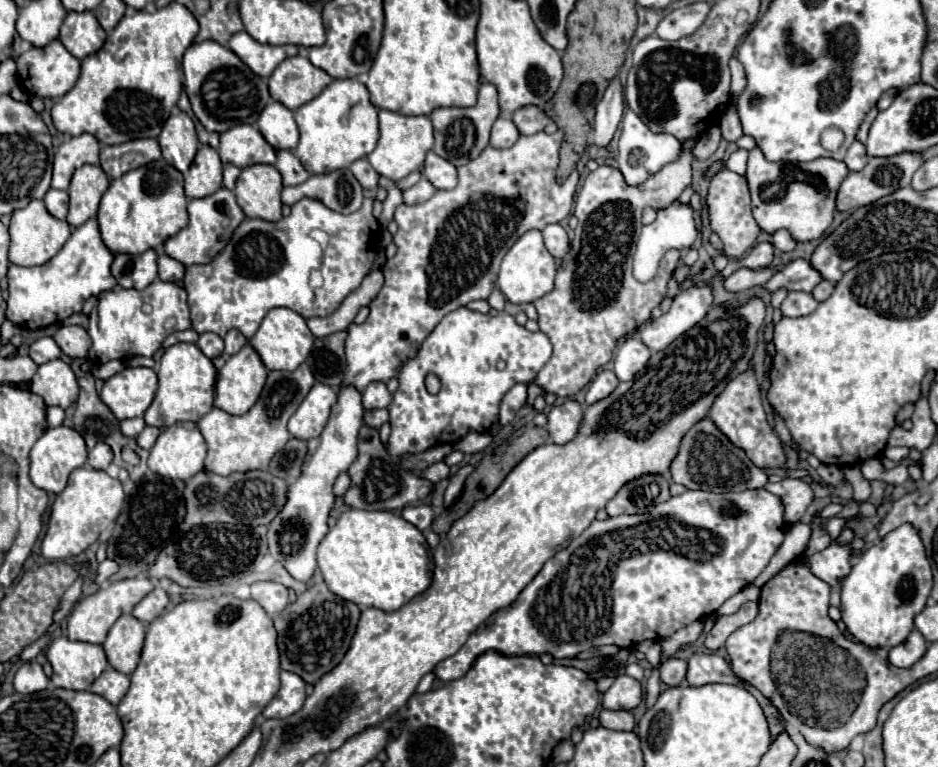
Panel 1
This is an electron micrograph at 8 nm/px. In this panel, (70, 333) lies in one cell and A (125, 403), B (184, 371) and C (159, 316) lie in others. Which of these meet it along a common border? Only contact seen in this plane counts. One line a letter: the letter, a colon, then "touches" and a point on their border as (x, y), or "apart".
A: apart
B: apart
C: touches (90, 343)

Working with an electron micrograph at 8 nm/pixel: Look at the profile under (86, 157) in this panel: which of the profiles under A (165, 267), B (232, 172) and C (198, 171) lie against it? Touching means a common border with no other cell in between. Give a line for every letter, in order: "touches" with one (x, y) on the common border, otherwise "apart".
A: apart
B: apart
C: apart

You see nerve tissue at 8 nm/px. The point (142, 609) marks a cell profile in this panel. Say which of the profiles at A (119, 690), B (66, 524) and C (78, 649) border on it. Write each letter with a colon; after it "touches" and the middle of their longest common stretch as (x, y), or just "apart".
A: apart
B: apart
C: apart

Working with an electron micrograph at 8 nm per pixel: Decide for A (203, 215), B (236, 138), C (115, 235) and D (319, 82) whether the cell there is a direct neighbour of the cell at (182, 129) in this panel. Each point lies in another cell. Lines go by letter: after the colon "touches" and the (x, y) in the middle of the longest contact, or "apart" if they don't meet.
A: apart
B: apart
C: touches (171, 165)
D: apart

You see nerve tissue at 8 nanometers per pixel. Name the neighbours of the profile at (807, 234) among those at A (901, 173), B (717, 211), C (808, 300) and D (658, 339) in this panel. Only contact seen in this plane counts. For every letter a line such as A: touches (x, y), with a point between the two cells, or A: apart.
A: touches (837, 191)
B: touches (750, 206)
C: apart
D: apart

